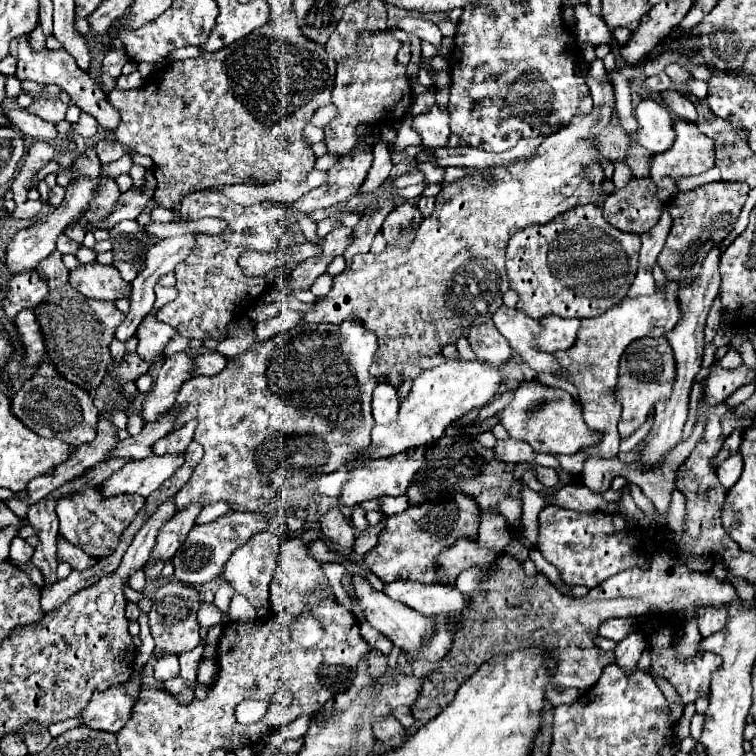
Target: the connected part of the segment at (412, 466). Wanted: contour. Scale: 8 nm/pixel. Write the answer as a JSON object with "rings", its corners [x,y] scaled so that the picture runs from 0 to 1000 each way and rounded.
{"rings":[[[561,604],[558,607],[537,607],[537,610],[529,610],[529,612],[521,610],[521,607],[497,607],[481,620],[468,620],[452,642],[452,649],[447,655],[447,665],[452,671],[468,671],[468,668],[476,668],[481,663],[500,660],[500,657],[534,655],[537,647],[550,636],[550,628],[558,623],[561,612],[563,612]]]}

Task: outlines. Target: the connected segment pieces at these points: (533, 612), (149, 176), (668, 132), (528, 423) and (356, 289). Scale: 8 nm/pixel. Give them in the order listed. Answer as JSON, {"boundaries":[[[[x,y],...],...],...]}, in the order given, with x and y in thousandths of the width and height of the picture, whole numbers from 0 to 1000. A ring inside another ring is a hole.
{"boundaries":[[[[868,731],[860,739],[860,753],[839,750],[823,758],[815,758],[788,779],[778,784],[778,790],[749,790],[728,771],[728,766],[717,758],[706,763],[696,763],[690,745],[675,734],[661,737],[661,742],[648,755],[643,769],[635,769],[635,753],[614,755],[603,776],[614,784],[624,787],[624,800],[614,811],[614,821],[601,840],[601,851],[595,861],[587,866],[582,880],[566,890],[558,901],[556,919],[550,933],[542,933],[545,948],[550,954],[574,951],[603,919],[603,911],[651,866],[677,864],[683,858],[720,853],[733,856],[733,866],[738,869],[738,885],[733,901],[746,909],[780,911],[794,898],[794,890],[802,880],[812,877],[810,861],[796,861],[786,853],[780,837],[788,837],[794,824],[810,816],[841,816],[857,811],[899,811],[921,803],[955,803],[968,800],[976,792],[974,779],[960,769],[950,771],[942,758],[926,758],[910,753],[897,737],[886,731]]],[[[193,226],[193,247],[188,253],[172,250],[172,253],[161,255],[161,261],[159,261],[159,266],[153,266],[153,276],[151,276],[148,287],[143,287],[143,292],[119,295],[114,287],[103,287],[101,292],[95,292],[95,300],[106,300],[111,306],[124,306],[124,303],[146,306],[153,295],[159,295],[164,290],[180,290],[190,279],[190,271],[204,261],[204,250],[206,250],[204,229]]],[[[857,131],[844,136],[839,152],[844,160],[841,187],[849,194],[862,202],[878,202],[878,197],[886,197],[892,187],[892,157],[881,142],[865,131]]],[[[693,504],[680,522],[680,530],[661,544],[661,560],[669,565],[677,581],[696,583],[706,599],[728,599],[728,602],[759,602],[775,591],[788,589],[788,573],[772,562],[770,541],[765,528],[759,528],[751,517],[733,515],[725,509],[717,509],[714,504]],[[709,528],[720,528],[722,533],[714,536],[714,541],[698,546],[701,536]]],[[[788,142],[772,155],[759,155],[754,165],[743,168],[733,179],[725,179],[698,213],[632,224],[608,239],[590,242],[577,258],[574,282],[553,298],[540,327],[532,329],[526,324],[511,324],[511,329],[500,337],[471,337],[463,353],[442,366],[439,382],[423,398],[413,401],[405,414],[399,414],[399,425],[450,430],[460,419],[474,422],[500,448],[500,467],[489,488],[500,507],[545,504],[561,488],[587,480],[585,459],[616,446],[624,430],[648,425],[653,411],[664,403],[664,390],[672,385],[667,353],[672,316],[693,300],[722,298],[735,284],[762,271],[795,271],[804,259],[794,243],[799,231],[791,210],[796,202],[783,194],[780,187],[772,187],[772,181],[778,181],[780,171],[788,165],[791,149],[794,144]]]]}

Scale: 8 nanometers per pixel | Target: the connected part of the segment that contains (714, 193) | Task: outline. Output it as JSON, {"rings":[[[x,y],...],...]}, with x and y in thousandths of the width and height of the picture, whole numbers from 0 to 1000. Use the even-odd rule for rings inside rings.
{"rings":[[[950,239],[923,247],[918,253],[899,253],[889,261],[881,274],[889,287],[889,303],[870,340],[870,351],[886,372],[899,372],[899,382],[905,382],[905,377],[915,377],[915,366],[926,364],[926,351],[937,329],[942,329],[942,324],[955,324],[960,313],[971,306],[976,284],[989,263],[989,253],[992,247],[984,242]],[[929,311],[934,311],[934,324],[926,321]]]}

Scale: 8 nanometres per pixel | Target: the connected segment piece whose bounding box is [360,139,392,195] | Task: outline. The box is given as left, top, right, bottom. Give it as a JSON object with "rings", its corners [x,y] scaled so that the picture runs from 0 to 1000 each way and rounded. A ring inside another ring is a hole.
{"rings":[[[503,184],[497,192],[495,192],[495,218],[476,250],[476,258],[481,255],[492,255],[497,253],[516,231],[516,224],[519,224],[519,213],[516,213],[516,190],[508,184]]]}

